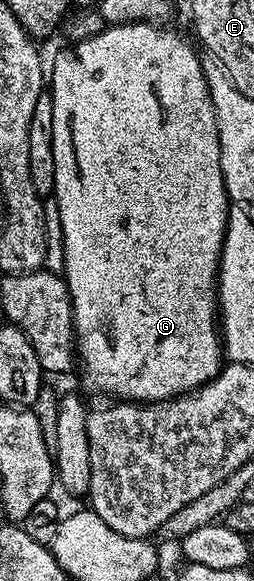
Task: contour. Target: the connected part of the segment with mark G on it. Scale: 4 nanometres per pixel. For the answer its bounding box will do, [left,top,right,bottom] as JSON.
[50,21,230,405]

